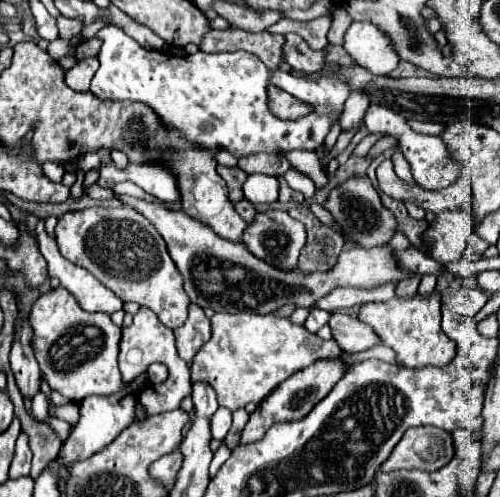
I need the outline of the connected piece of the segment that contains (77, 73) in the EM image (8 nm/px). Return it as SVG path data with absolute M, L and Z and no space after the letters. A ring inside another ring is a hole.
M84 58L78 60L74 68L66 70L64 82L76 90L76 92L88 92L90 90L90 80L98 70L98 58Z

